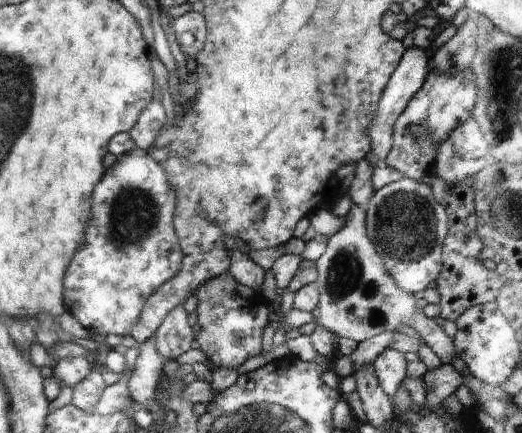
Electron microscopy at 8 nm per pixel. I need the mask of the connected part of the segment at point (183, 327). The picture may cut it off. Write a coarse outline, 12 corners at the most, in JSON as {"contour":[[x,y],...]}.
{"contour":[[183,306],[169,312],[155,331],[165,361],[191,349],[193,327]]}

